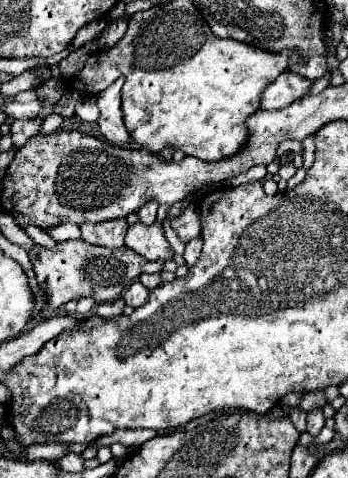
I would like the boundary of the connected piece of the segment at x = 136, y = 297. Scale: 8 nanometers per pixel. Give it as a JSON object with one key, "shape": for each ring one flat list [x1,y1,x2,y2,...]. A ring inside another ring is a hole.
{"shape":[[135,281,135,283,123,293,123,299,125,299,125,303,127,303,129,307,141,307,141,305,147,303,149,291,147,291,147,287,143,287,139,281]]}

